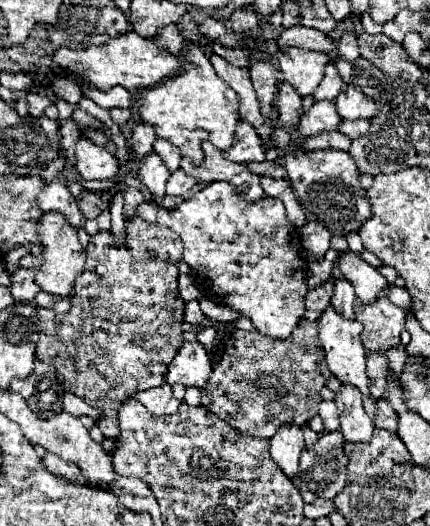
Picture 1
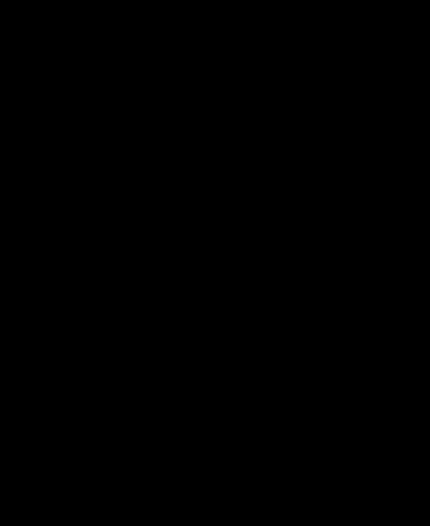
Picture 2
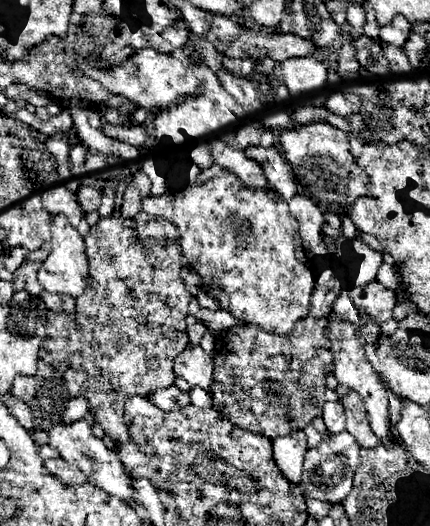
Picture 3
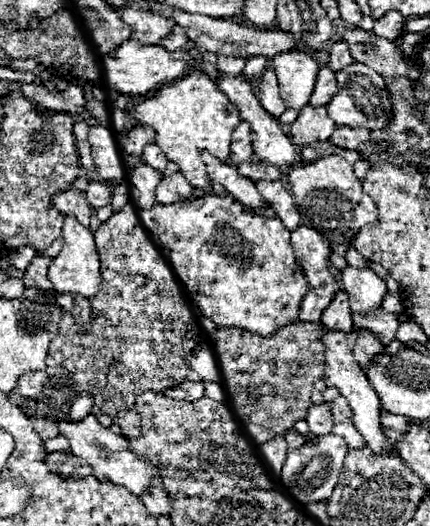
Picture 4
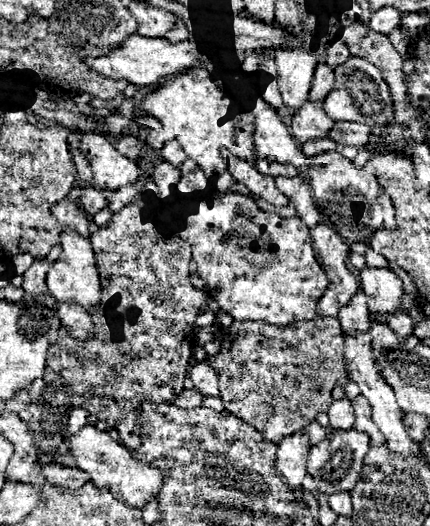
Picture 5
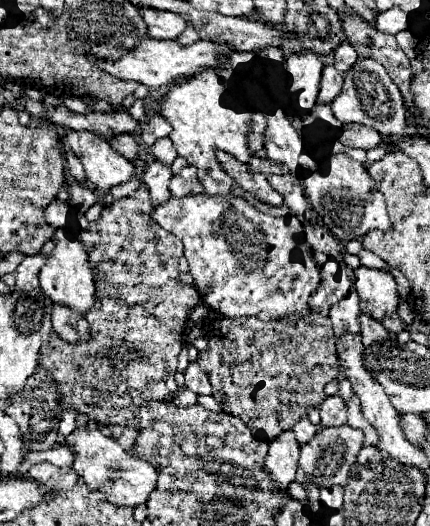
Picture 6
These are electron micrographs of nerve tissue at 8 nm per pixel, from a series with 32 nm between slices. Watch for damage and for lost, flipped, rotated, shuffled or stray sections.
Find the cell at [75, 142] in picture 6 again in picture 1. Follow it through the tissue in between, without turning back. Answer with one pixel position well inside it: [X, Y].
[92, 162]

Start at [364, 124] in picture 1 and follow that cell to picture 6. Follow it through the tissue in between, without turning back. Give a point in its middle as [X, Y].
[356, 136]

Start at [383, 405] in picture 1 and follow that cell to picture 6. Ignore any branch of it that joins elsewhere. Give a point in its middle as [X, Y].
[414, 427]

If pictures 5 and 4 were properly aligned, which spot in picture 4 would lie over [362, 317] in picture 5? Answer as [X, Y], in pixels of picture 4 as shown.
[345, 319]

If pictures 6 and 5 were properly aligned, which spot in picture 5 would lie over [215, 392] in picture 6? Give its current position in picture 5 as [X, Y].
[224, 394]

